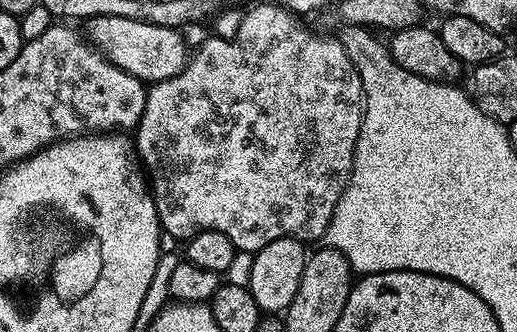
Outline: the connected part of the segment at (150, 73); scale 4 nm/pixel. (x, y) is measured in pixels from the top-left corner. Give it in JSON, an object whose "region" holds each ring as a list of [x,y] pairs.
{"region":[[[94,16],[89,20],[89,39],[114,67],[137,77],[145,85],[160,83],[176,76],[187,64],[189,50],[180,30],[162,25],[145,24],[127,17]]]}

